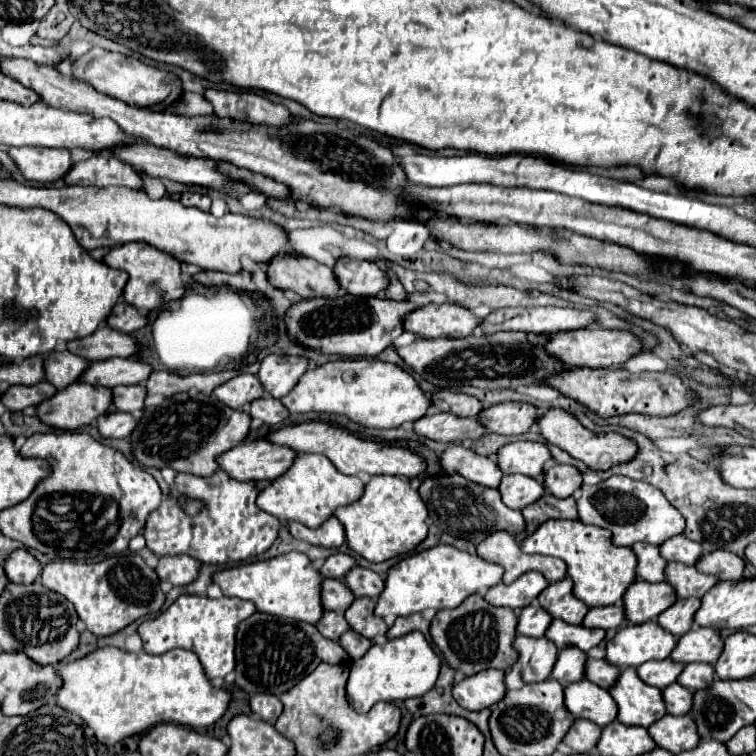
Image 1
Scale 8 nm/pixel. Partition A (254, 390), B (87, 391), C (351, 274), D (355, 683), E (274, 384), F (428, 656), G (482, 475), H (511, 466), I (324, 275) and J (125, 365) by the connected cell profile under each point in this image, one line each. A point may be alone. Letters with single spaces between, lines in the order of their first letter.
A
B
C
D F
E
G
H
I
J

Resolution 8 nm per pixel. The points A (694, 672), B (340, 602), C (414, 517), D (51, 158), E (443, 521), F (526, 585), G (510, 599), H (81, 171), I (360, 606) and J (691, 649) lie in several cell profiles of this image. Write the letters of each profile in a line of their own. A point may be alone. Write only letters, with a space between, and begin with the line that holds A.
A
B
C
D
E
F G
H
I
J

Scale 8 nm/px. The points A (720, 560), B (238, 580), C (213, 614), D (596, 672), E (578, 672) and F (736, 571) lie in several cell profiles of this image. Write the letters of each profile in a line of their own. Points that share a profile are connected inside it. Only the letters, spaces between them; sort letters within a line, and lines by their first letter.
A F
B
C
D
E

